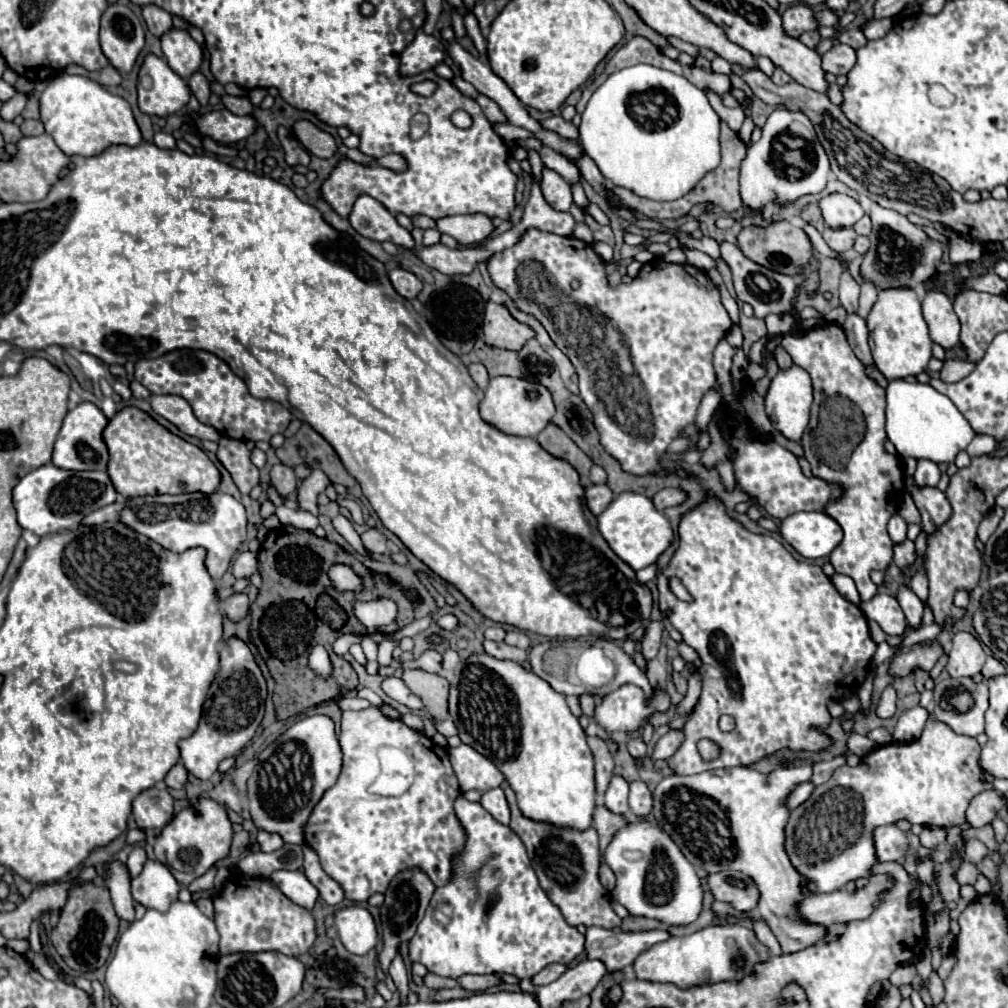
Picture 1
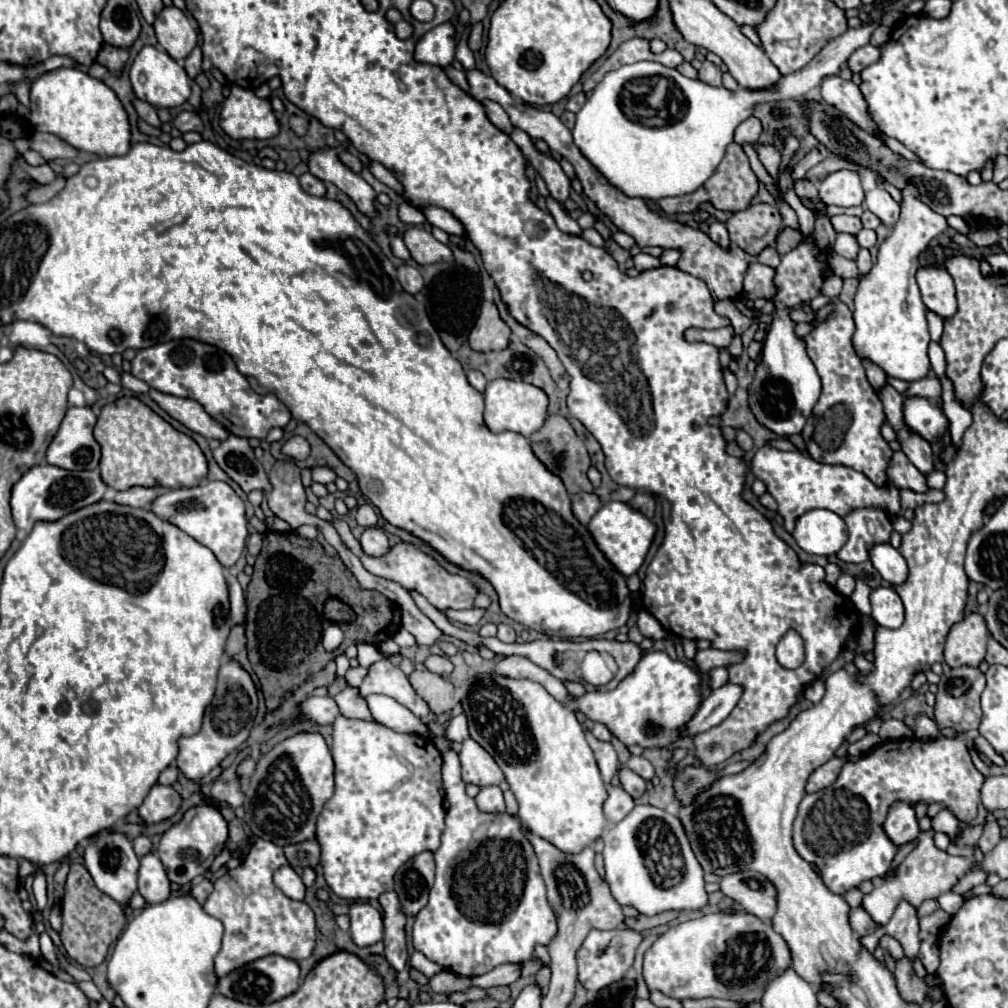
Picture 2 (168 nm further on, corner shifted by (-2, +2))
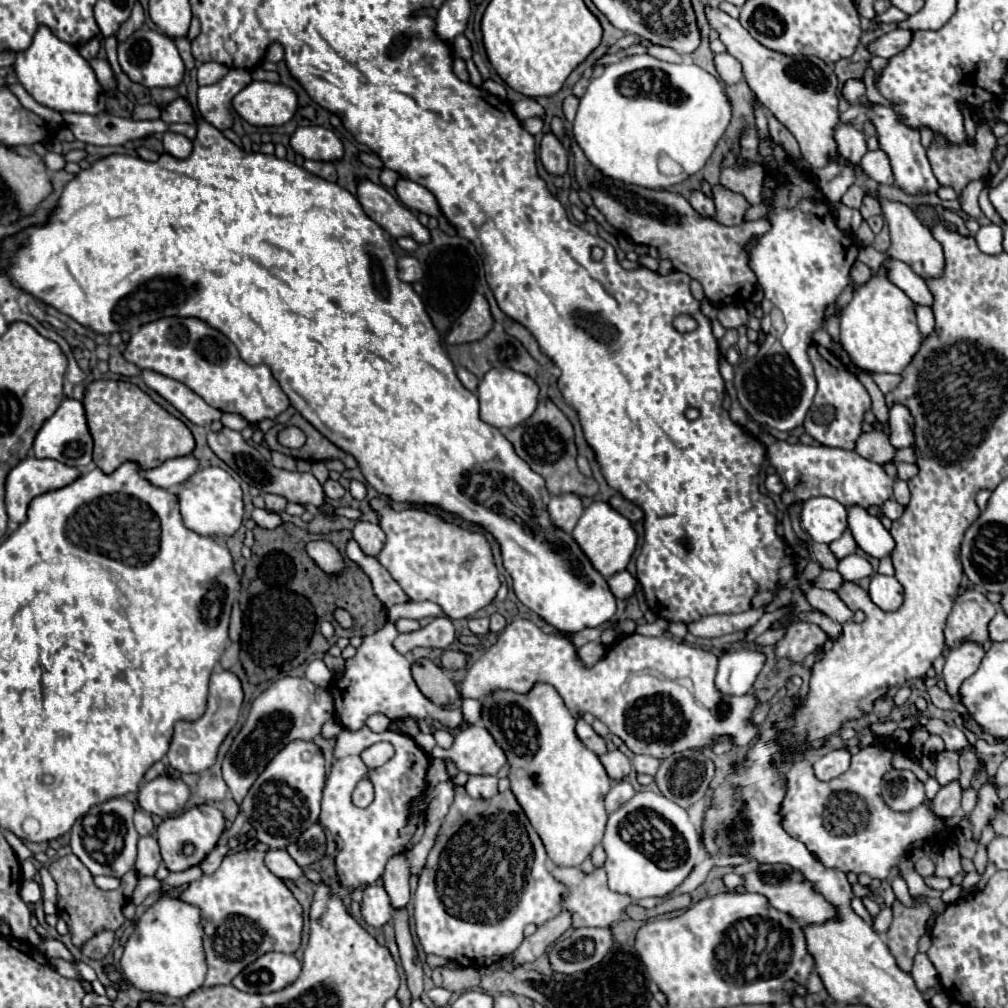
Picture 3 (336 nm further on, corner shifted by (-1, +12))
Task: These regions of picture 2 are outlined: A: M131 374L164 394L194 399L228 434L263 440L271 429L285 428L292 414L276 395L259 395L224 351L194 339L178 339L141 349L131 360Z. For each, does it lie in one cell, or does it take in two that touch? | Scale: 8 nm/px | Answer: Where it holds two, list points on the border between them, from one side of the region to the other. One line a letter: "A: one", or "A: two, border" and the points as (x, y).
A: one

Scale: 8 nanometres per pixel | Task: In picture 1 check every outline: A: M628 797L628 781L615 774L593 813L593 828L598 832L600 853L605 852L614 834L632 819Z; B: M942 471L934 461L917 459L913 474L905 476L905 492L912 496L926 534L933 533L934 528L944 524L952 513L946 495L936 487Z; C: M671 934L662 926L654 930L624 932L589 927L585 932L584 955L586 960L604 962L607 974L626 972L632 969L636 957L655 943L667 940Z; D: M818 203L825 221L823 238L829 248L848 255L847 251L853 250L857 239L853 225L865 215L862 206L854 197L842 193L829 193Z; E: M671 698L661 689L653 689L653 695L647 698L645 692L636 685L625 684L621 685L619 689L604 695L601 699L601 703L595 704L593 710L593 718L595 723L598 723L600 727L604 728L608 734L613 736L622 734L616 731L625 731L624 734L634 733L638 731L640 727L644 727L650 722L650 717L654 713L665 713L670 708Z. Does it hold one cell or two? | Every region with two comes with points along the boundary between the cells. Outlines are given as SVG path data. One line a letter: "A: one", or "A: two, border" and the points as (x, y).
A: two, border (600, 802), (615, 814), (628, 819)
B: two, border (912, 475), (912, 481), (915, 486), (929, 485), (935, 487)
C: one
D: two, border (825, 226), (834, 228), (852, 227)
E: one

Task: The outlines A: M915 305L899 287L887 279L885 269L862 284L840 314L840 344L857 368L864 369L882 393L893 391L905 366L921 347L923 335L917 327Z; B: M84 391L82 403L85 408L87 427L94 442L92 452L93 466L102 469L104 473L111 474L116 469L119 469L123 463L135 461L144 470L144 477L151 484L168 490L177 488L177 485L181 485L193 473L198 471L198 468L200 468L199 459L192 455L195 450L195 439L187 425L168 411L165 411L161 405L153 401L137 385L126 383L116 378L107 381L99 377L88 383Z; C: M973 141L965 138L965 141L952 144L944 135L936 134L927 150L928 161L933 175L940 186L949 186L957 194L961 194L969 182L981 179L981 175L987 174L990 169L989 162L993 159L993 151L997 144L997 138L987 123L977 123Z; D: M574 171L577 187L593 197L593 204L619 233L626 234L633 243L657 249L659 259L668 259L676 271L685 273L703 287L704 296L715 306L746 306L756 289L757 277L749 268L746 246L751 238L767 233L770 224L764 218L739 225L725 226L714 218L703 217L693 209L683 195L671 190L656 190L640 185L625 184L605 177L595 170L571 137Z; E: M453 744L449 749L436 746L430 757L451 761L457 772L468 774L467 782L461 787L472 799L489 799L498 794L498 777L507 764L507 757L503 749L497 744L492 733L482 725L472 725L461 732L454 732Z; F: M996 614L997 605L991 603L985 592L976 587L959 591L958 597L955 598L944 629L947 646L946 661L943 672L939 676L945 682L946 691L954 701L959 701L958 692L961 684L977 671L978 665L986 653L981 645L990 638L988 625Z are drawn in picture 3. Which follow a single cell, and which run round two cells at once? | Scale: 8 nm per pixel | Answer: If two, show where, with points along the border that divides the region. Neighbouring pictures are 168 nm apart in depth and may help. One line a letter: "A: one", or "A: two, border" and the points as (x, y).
A: two, border (870, 374), (873, 372), (899, 374)
B: two, border (191, 454), (167, 458), (157, 466), (144, 470)
C: one
D: one
E: two, border (468, 775), (486, 774), (496, 776)
F: two, border (981, 644), (975, 640), (964, 640), (953, 648), (947, 649)

